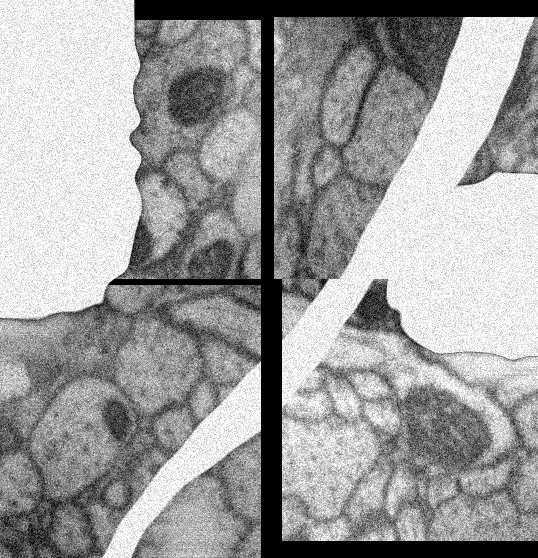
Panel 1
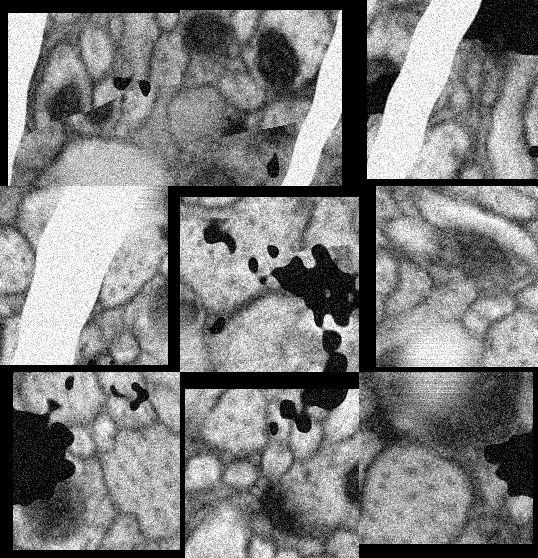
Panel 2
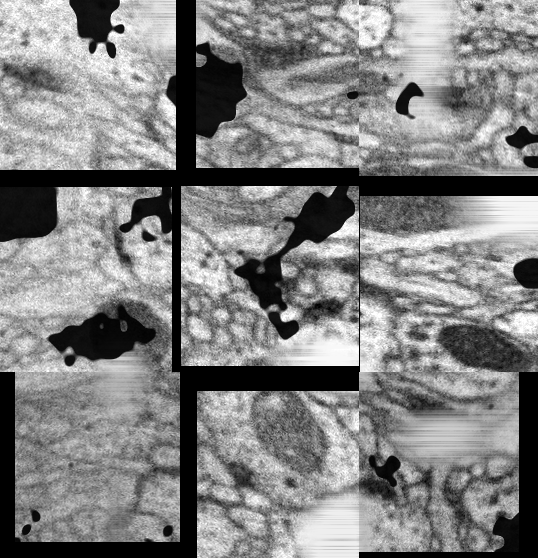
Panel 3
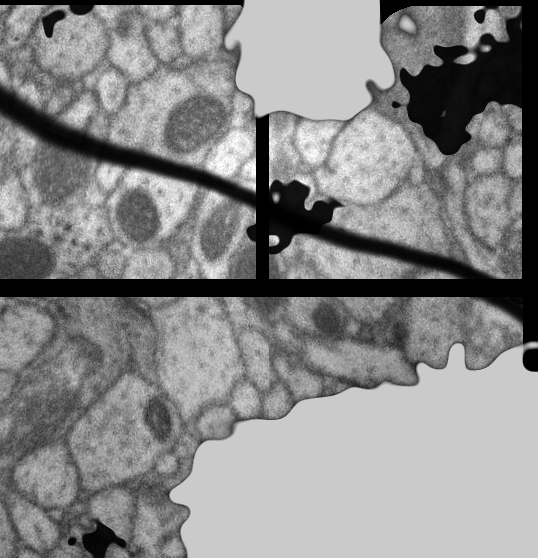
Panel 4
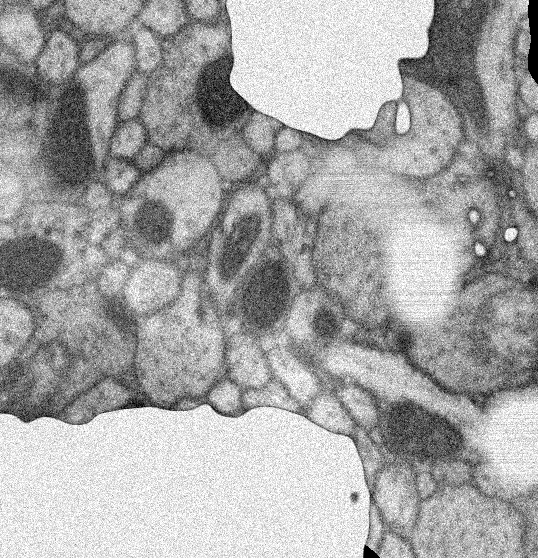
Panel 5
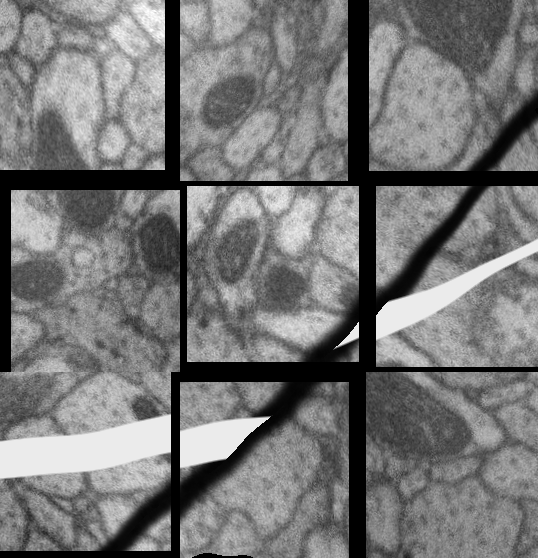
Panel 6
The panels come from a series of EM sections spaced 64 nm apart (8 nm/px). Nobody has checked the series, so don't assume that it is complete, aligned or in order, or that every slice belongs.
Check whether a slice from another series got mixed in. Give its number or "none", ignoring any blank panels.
3

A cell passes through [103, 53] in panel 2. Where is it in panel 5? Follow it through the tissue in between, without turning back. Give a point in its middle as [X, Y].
[284, 175]

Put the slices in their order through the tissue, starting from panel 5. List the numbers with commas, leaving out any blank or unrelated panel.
5, 4, 6, 1, 2

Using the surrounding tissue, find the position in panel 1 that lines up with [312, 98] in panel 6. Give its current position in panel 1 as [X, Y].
[307, 95]

